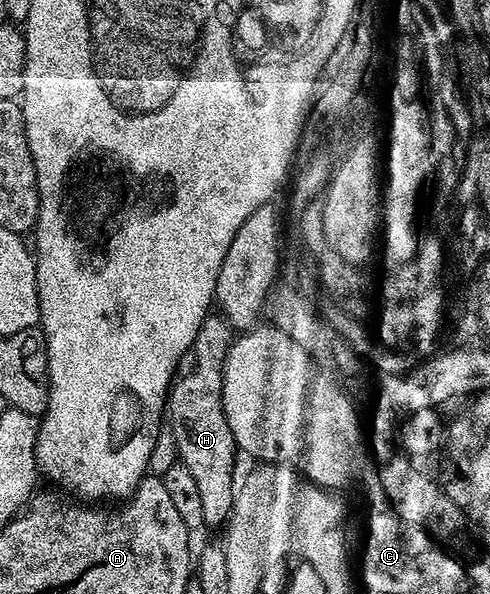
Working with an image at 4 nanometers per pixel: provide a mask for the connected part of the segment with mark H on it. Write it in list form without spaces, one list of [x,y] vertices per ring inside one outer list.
[[[223,315],[205,317],[190,350],[192,370],[185,377],[180,375],[173,380],[166,402],[167,428],[168,425],[172,428],[176,453],[185,471],[192,476],[200,517],[208,525],[223,526],[227,522],[237,491],[234,481],[232,485],[232,468],[236,465],[238,450],[222,407],[224,364],[233,340],[234,330]]]

